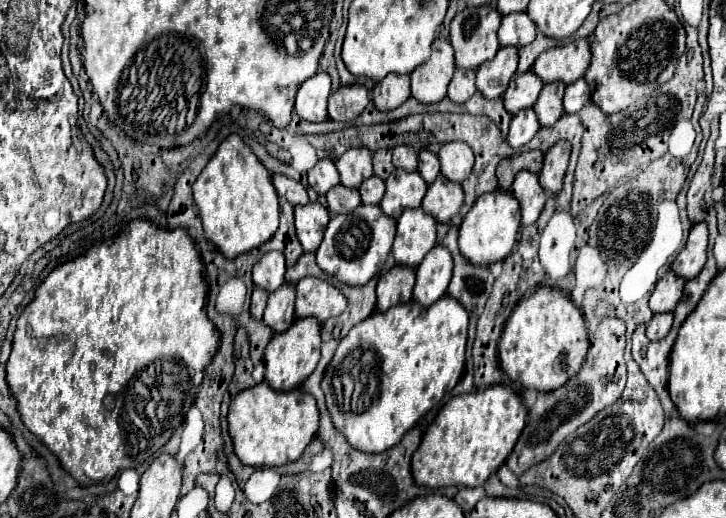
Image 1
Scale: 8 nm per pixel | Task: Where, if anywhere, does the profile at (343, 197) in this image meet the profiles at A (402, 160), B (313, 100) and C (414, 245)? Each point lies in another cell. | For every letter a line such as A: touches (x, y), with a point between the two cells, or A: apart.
A: apart
B: apart
C: apart

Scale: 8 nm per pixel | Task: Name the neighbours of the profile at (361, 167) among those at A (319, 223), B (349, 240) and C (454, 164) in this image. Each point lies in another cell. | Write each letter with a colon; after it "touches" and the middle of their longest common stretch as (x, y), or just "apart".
A: apart
B: apart
C: apart

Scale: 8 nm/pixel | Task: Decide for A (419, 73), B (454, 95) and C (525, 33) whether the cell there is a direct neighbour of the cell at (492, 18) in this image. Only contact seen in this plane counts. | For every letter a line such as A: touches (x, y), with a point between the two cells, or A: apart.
A: touches (453, 51)
B: touches (466, 68)
C: touches (497, 32)

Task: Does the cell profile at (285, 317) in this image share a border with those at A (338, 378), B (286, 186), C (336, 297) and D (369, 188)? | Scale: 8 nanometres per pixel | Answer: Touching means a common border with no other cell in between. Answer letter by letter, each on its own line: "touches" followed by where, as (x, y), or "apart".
A: apart
B: apart
C: touches (294, 300)
D: apart

